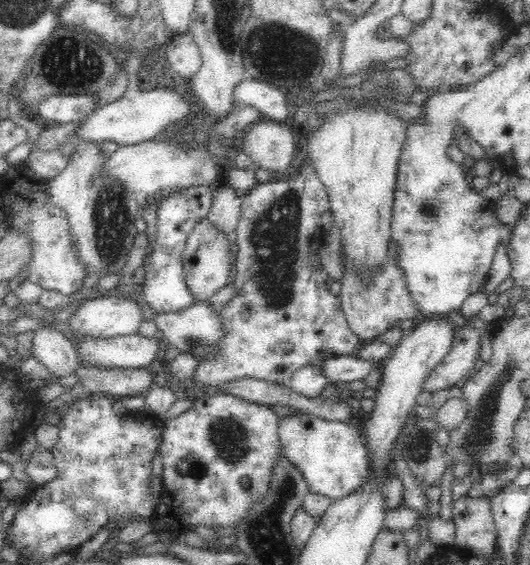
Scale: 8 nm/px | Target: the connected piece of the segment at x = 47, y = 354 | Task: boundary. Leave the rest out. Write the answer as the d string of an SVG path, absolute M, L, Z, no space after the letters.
M38 328L35 331L33 357L54 377L75 375L80 367L74 344L56 328Z

